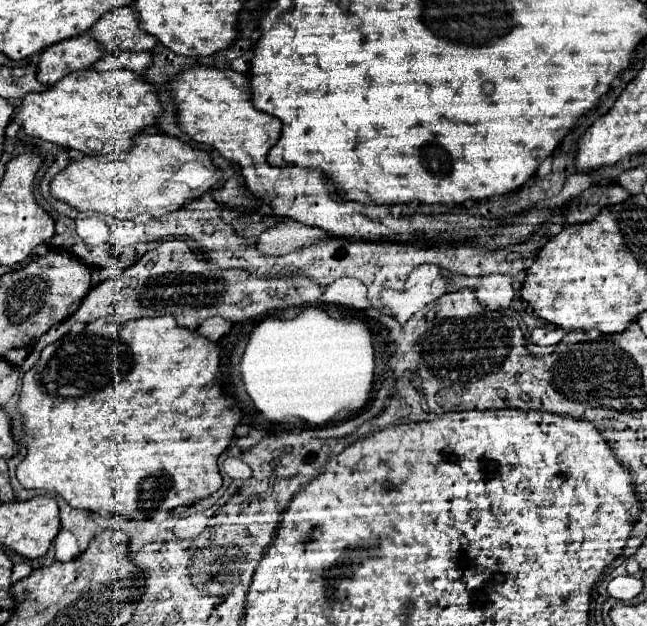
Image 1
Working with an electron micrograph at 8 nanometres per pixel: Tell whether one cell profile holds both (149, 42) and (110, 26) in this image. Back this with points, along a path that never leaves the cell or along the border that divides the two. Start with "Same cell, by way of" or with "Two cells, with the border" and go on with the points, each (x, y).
Same cell, by way of (124, 22)

